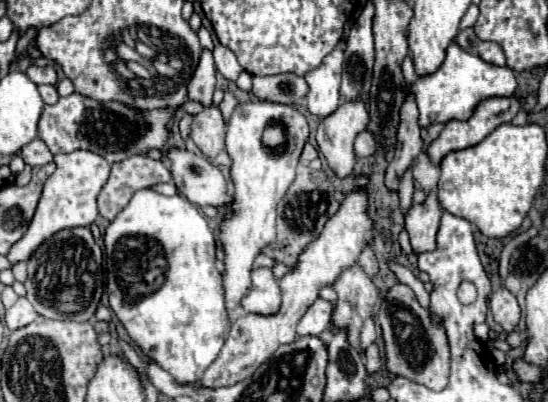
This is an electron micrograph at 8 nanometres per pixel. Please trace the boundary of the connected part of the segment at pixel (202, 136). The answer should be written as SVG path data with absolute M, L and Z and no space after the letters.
M210 105L194 115L190 137L206 157L214 159L224 149L224 135L226 123L218 107Z

